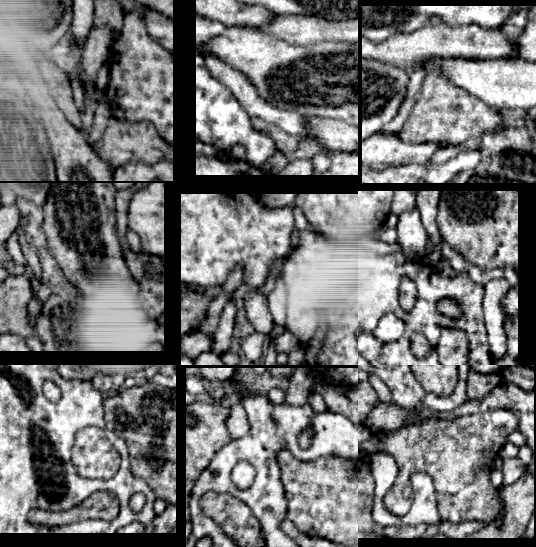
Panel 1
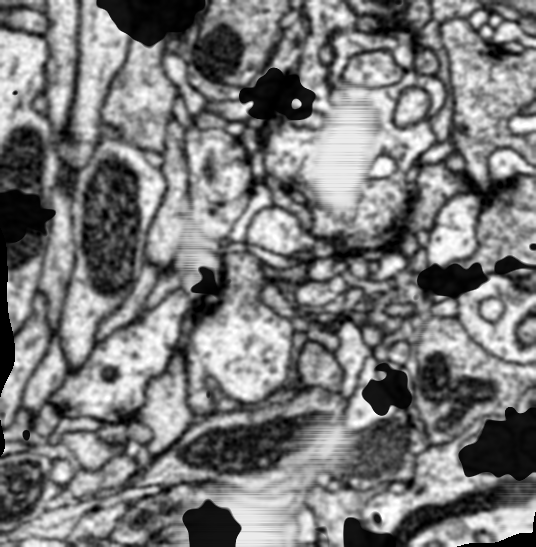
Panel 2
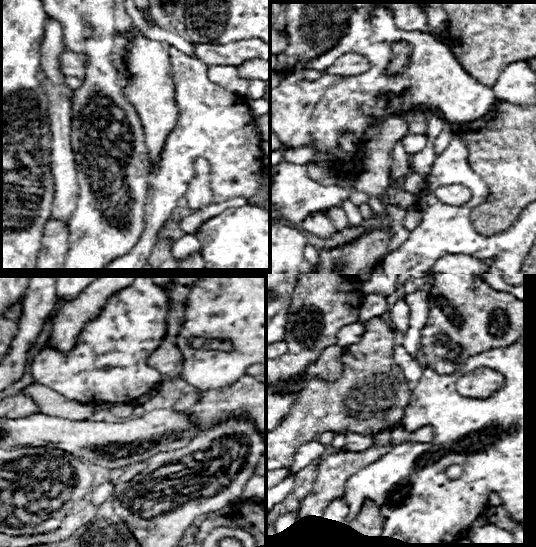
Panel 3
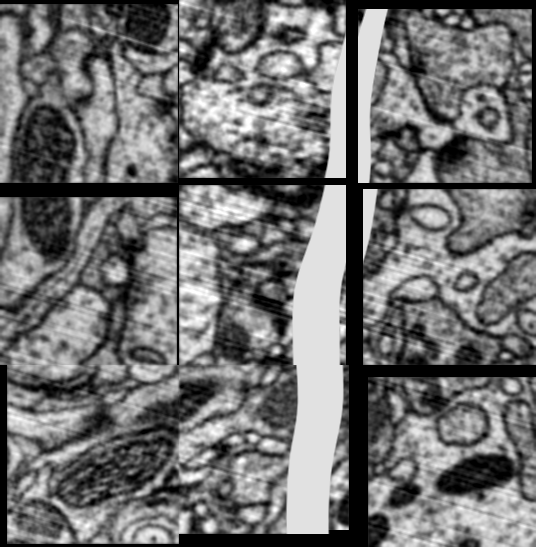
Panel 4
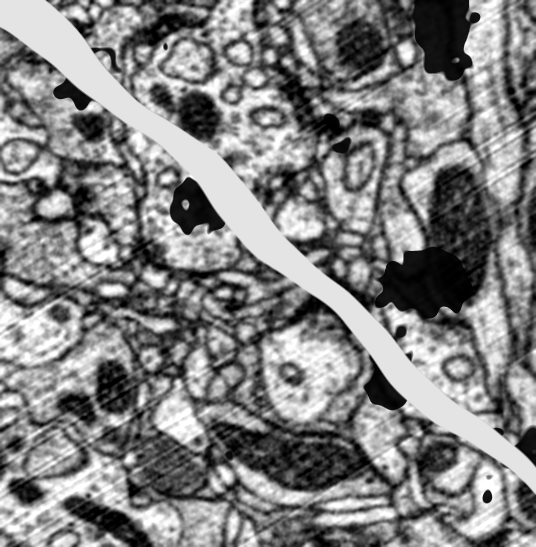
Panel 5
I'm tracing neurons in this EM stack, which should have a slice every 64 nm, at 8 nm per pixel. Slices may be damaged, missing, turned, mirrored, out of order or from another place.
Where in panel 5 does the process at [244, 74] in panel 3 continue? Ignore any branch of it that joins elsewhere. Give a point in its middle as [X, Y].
[429, 99]

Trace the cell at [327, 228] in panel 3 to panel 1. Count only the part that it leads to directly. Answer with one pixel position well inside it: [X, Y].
[256, 306]

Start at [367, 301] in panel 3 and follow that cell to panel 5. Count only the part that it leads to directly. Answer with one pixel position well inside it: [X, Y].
[174, 415]

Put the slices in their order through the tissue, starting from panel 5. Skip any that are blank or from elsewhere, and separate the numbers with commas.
5, 2, 1, 4, 3

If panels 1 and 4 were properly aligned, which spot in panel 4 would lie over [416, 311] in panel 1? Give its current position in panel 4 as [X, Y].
[243, 67]

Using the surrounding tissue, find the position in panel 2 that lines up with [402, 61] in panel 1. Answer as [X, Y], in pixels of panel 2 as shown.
[81, 137]

